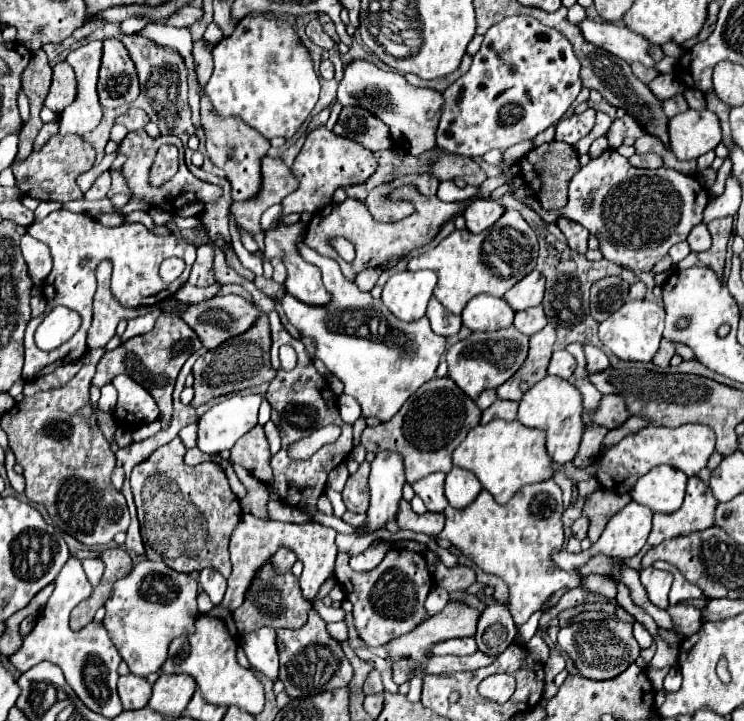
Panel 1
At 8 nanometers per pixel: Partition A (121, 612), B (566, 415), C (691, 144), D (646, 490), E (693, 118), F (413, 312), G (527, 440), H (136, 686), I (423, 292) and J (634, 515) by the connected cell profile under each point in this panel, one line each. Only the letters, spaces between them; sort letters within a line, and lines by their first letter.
A
B
C E
D
F I
G
H
J

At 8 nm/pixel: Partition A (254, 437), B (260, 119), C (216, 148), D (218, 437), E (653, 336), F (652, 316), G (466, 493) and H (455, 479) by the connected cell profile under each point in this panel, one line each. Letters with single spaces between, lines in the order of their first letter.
A
B
C
D
E F
G H

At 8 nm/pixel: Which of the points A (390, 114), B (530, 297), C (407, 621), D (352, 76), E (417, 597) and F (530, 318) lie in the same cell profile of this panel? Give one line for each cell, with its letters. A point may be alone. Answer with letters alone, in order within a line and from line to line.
A D
B
C E
F

